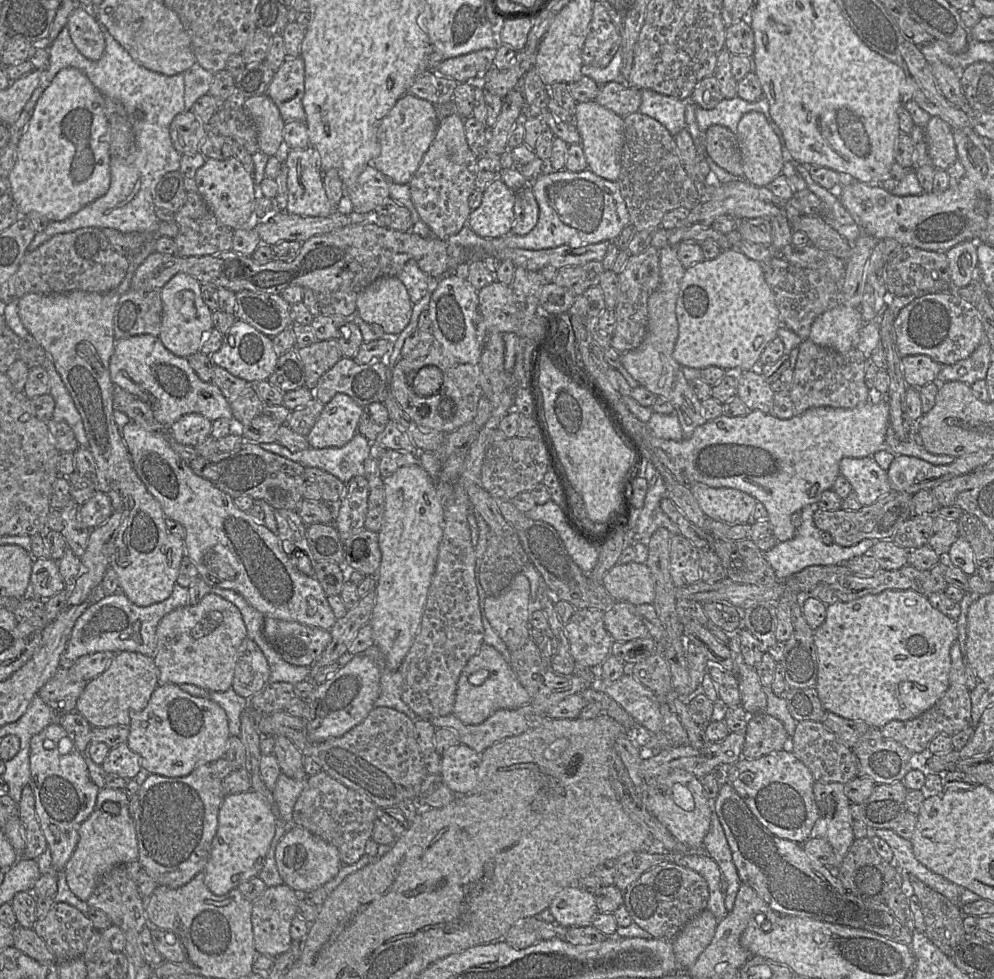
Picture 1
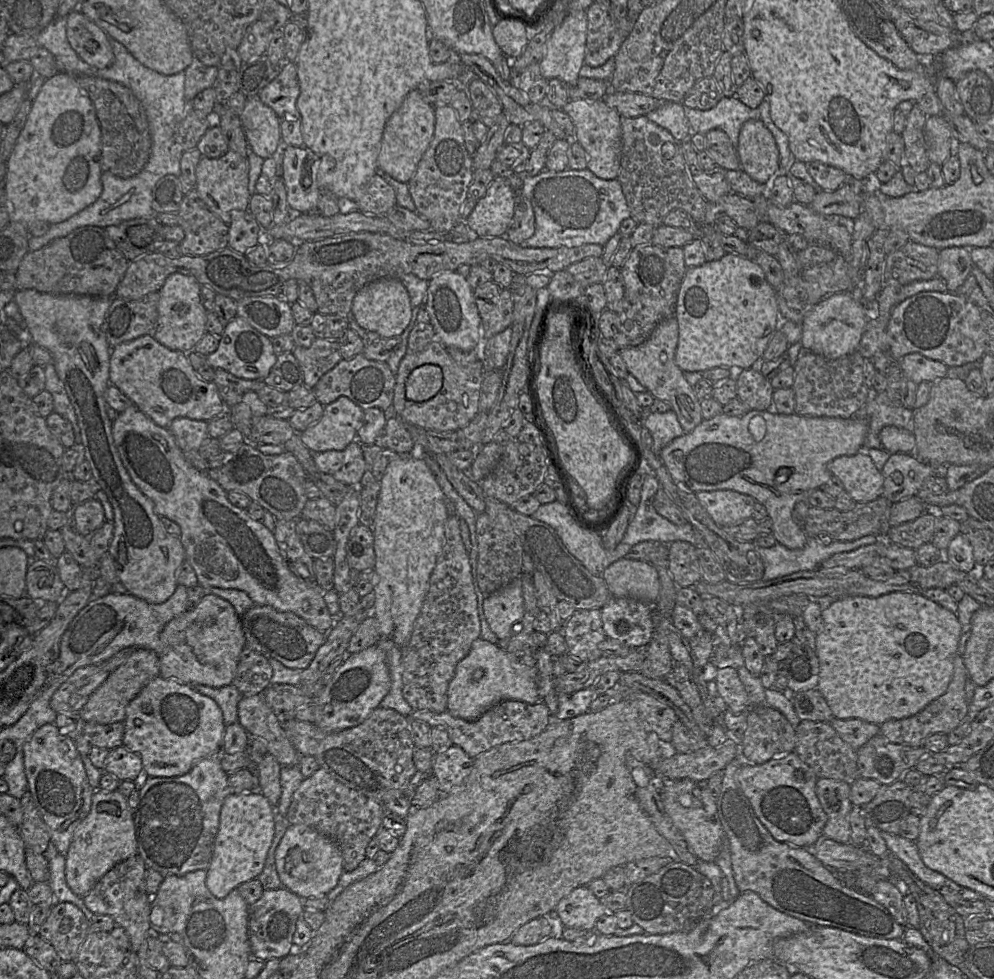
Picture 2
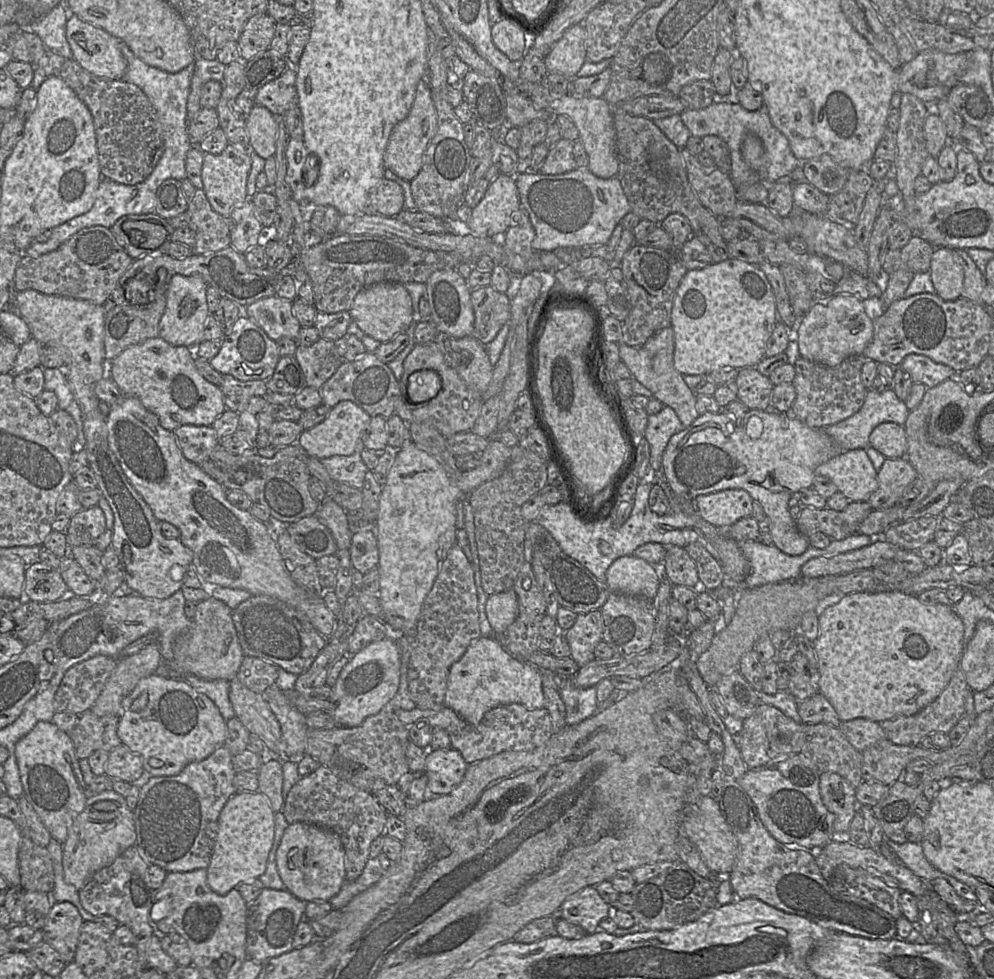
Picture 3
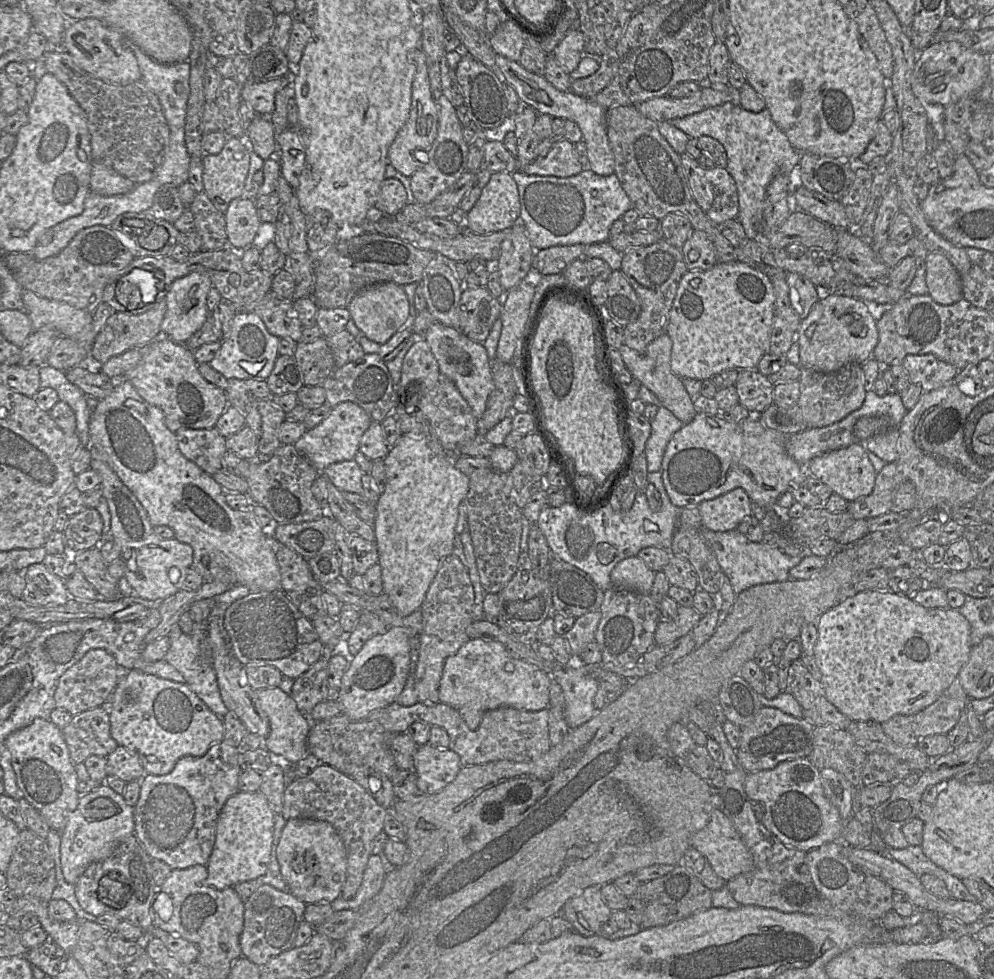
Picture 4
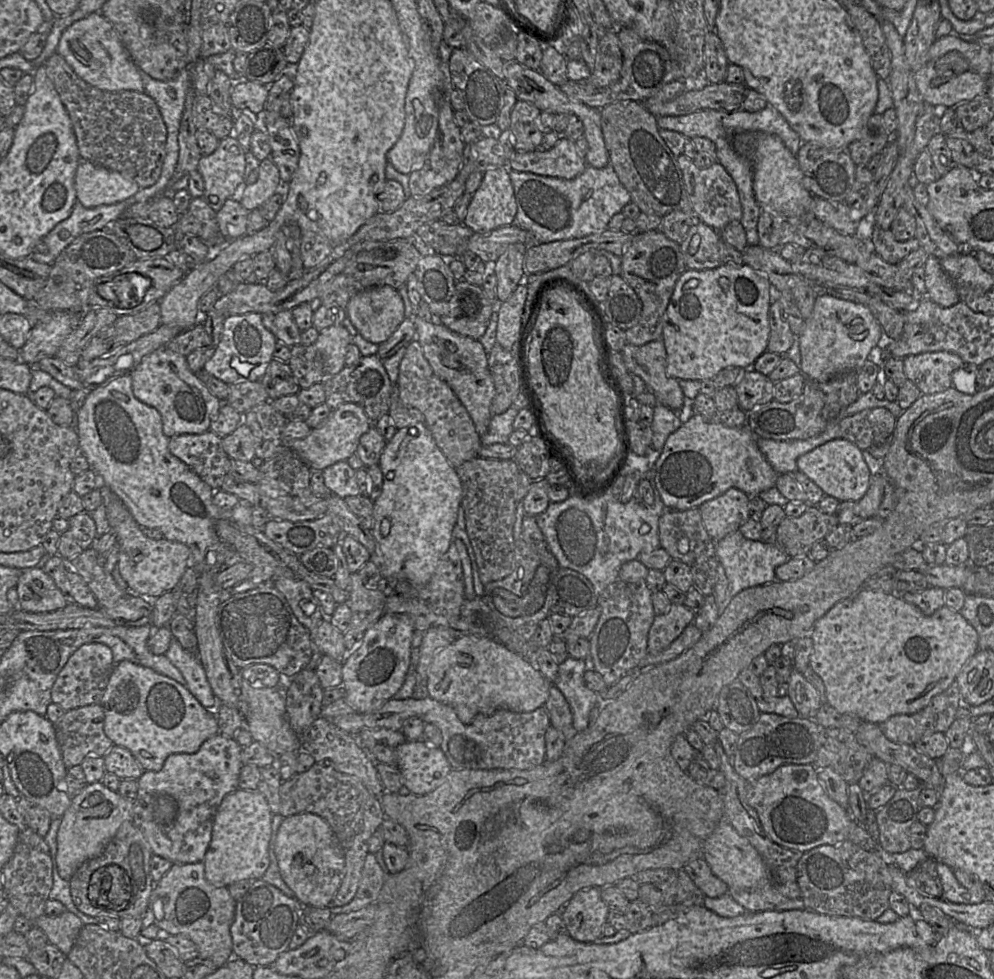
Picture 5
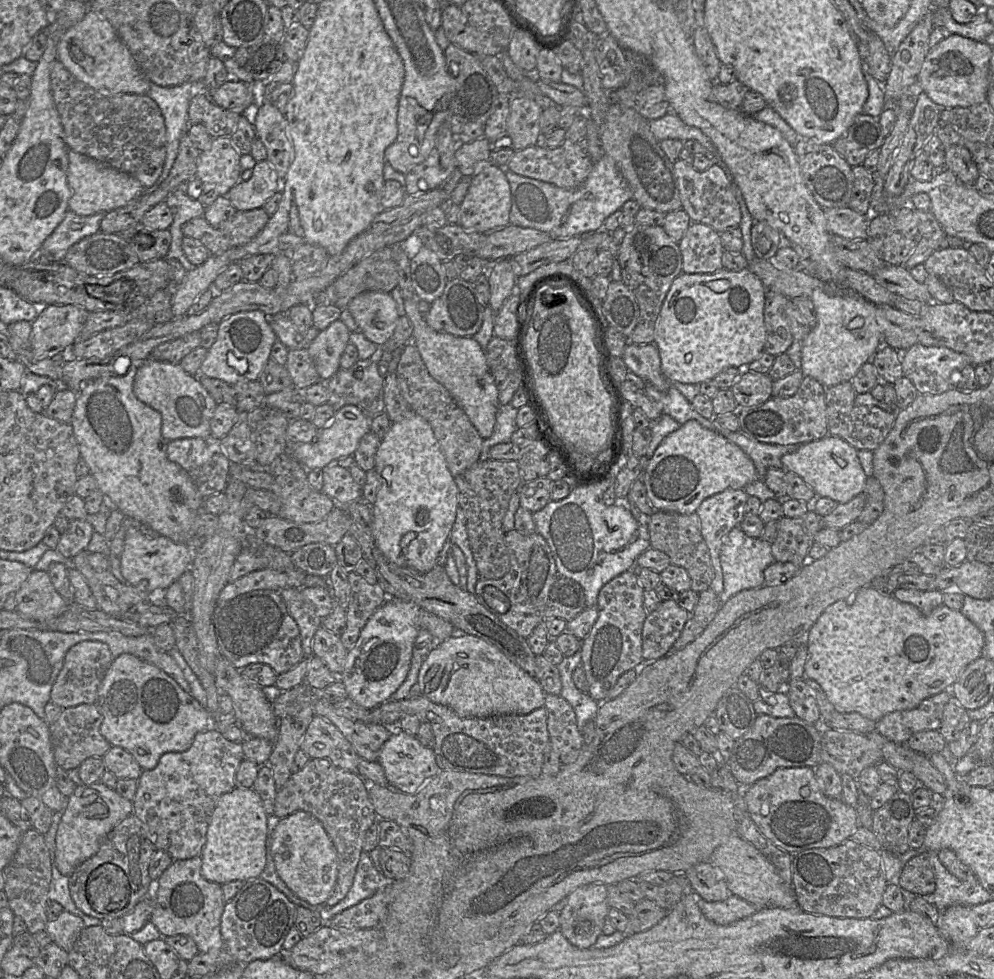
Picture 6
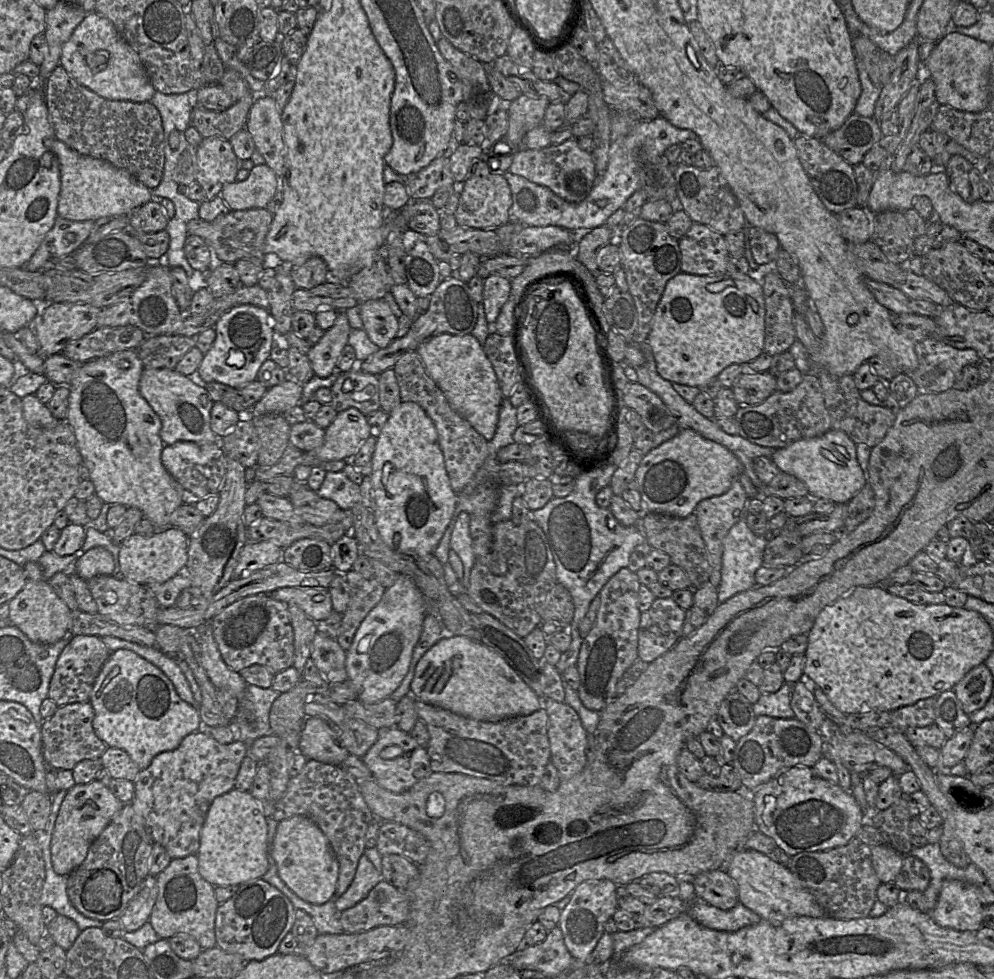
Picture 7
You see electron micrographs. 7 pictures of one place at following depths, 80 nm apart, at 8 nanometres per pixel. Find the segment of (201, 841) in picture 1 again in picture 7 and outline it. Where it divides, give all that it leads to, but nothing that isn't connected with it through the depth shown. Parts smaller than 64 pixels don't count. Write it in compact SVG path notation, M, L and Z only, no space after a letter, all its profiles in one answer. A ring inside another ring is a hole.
M201 726L201 730L188 734L178 748L156 755L149 767L140 770L134 781L135 794L130 803L145 821L153 842L162 845L172 859L197 855L200 834L208 810L217 796L235 788L238 771L247 754L248 745L243 740L237 739L232 743L221 744Z

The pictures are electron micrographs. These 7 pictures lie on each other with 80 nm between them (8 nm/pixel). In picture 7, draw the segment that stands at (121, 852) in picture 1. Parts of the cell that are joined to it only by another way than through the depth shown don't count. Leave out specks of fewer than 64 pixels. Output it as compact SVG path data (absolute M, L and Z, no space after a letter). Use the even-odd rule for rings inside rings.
M98 780L70 788L60 807L51 838L50 852L54 871L58 875L68 876L77 868L85 860L93 841L123 806L124 803Z

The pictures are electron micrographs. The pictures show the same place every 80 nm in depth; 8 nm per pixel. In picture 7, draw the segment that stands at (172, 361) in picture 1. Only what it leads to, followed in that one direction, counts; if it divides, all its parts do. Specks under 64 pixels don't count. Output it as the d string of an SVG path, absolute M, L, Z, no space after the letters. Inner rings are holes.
M168 368L143 369L139 392L160 417L160 437L166 446L179 441L197 444L218 442L219 437L214 434L210 426L210 414L214 401L203 386L195 384L188 376Z

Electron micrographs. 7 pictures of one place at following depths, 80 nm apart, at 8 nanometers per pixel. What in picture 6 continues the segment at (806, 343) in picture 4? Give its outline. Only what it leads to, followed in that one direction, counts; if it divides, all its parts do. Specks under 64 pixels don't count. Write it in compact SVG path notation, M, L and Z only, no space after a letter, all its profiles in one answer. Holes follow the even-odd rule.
M815 289L811 296L816 325L801 343L801 372L804 377L817 380L825 388L851 381L861 366L870 361L883 341L883 332L877 321L877 305L853 290L847 294L830 296Z

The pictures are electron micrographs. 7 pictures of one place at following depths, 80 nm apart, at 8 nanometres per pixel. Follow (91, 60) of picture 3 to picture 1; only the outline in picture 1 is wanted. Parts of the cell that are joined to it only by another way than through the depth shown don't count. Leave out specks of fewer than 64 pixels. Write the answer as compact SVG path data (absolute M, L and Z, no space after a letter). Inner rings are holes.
M77 5L68 17L67 27L74 45L83 56L92 61L103 56L103 28L89 8Z

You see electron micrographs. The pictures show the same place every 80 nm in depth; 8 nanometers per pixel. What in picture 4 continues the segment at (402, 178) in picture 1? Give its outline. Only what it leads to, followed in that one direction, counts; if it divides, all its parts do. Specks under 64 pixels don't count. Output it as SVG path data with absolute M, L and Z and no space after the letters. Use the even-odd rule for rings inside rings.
M417 49L413 52L413 63L416 65L416 73L412 83L409 119L400 129L395 140L388 149L388 164L390 163L398 172L409 178L420 165L424 165L415 159L415 153L417 151L428 151L438 132L438 112L432 98L426 57L422 49Z

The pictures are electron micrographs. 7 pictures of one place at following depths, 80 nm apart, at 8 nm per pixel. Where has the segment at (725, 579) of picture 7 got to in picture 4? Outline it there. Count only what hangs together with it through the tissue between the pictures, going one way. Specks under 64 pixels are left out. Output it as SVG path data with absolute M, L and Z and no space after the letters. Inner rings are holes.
M702 526L700 533L707 545L713 550L718 564L731 582L736 595L756 585L783 582L790 579L789 571L797 566L805 555L804 552L797 556L789 556L776 545L751 542L736 529L727 532L714 532Z

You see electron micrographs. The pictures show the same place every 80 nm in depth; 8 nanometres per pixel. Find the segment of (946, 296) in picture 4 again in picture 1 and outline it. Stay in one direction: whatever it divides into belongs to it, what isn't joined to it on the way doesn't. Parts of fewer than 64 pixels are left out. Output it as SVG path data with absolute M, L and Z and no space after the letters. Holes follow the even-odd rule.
M962 241L945 252L949 261L950 279L955 289L967 286L972 280L978 265L976 241Z

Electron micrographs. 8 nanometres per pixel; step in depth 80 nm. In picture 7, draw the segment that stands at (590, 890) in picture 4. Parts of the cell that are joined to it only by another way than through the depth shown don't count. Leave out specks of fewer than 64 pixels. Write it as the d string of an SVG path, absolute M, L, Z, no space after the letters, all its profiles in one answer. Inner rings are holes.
M607 879L584 881L573 890L568 904L561 910L558 927L576 963L590 962L591 953L605 932L605 923L618 909L616 887L614 882Z

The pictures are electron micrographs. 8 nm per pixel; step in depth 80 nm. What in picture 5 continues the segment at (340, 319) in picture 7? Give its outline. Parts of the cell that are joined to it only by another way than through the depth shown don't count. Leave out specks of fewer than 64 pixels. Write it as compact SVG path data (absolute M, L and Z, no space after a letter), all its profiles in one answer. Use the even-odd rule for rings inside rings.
M333 325L319 332L314 345L322 358L326 376L334 376L345 367L351 340L352 336L343 325Z

